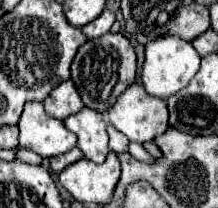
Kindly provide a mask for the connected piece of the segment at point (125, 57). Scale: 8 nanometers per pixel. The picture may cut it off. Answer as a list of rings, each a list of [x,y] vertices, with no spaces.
[[[107,32],[101,38],[87,40],[71,64],[71,80],[75,82],[75,88],[83,100],[83,104],[97,112],[107,112],[119,94],[129,88],[135,82],[135,70],[137,70],[137,58],[135,48],[123,34]]]

